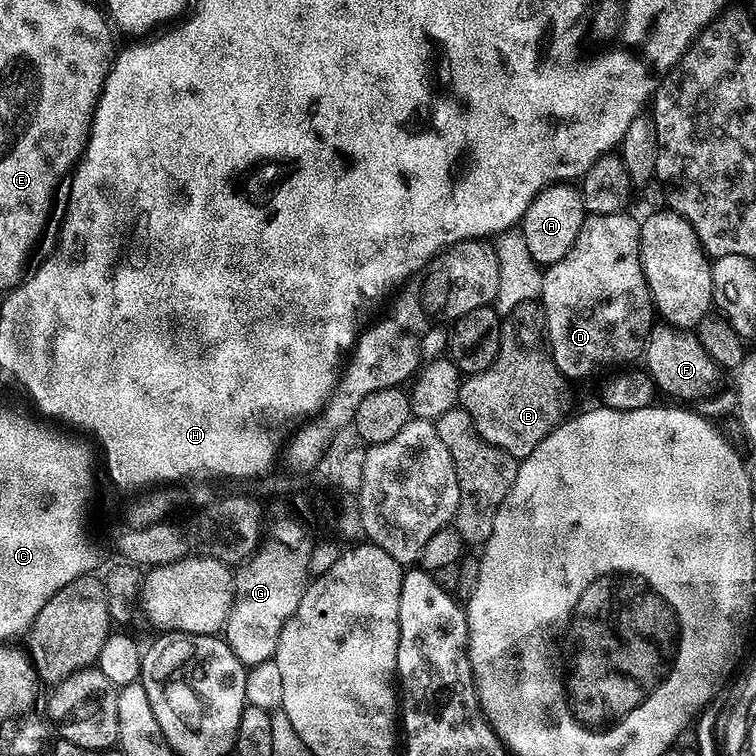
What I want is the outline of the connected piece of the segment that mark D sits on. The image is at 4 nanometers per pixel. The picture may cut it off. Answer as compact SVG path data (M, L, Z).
M627 211L589 215L574 246L558 262L543 269L540 300L544 310L546 339L558 370L569 381L584 380L607 364L628 366L644 354L648 333L654 327L654 305L640 265L640 225Z

